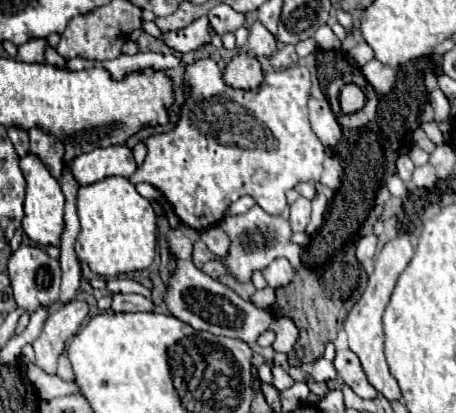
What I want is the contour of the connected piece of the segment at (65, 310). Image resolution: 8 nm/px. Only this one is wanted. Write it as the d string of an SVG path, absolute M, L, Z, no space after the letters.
M86 301L64 303L48 315L40 337L32 343L32 347L36 351L36 365L42 371L46 371L50 375L56 373L58 355L64 351L66 341L76 335L78 327L84 323L86 315L88 315Z

